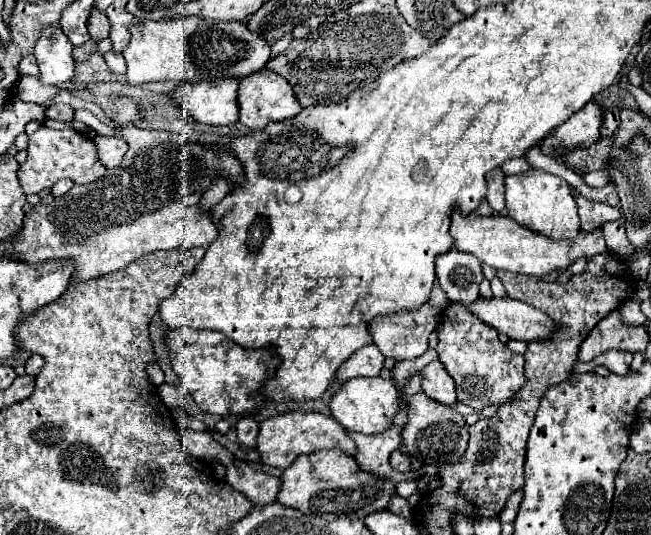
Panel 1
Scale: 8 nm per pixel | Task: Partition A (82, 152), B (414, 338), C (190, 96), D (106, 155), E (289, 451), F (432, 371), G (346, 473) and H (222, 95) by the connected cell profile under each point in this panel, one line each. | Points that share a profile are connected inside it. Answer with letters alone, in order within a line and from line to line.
A
B
C H
D
E
F
G

